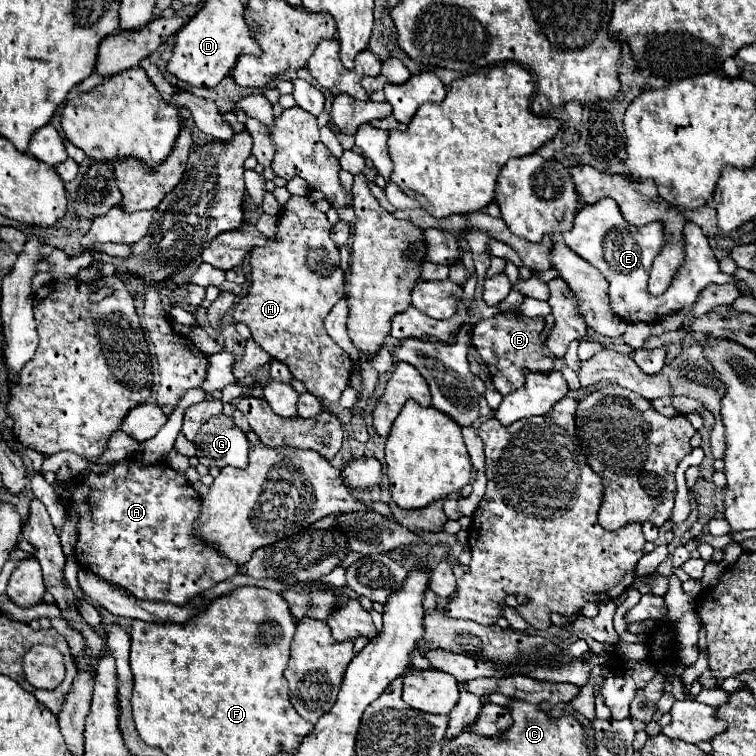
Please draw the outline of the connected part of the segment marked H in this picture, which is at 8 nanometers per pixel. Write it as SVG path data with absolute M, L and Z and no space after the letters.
M293 195L279 215L277 239L267 241L263 247L251 251L251 287L249 293L235 307L235 321L249 325L253 339L277 361L285 363L295 379L305 383L307 391L325 401L339 401L351 377L349 355L325 333L323 321L331 307L345 295L345 277L341 269L339 249L331 241L331 223L325 213L311 207L307 197Z

